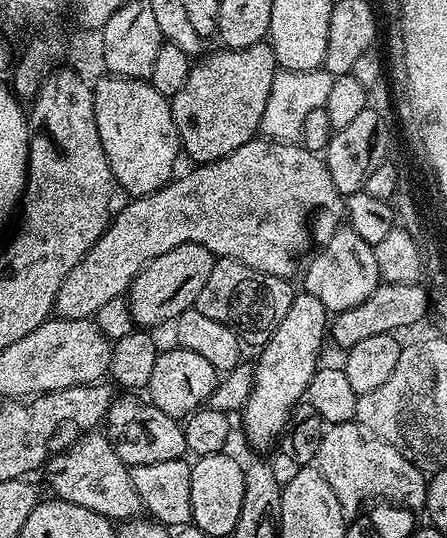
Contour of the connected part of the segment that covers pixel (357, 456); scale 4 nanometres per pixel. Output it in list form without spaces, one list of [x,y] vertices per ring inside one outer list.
[[[356,419],[329,426],[315,448],[315,466],[335,492],[344,513],[354,515],[368,500],[402,504],[415,515],[425,512],[429,485],[427,474],[401,455],[396,447],[380,439],[374,431],[369,431],[368,427],[364,427]]]

